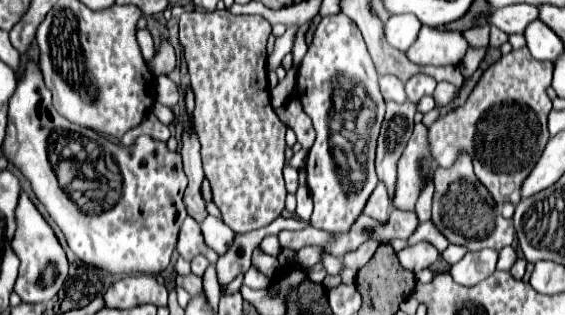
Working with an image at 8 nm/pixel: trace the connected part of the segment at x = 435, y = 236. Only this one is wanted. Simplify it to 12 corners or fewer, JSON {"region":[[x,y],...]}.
{"region":[[419,222],[409,240],[393,240],[399,252],[407,246],[429,242],[439,254],[449,246],[447,238],[431,224]]}

